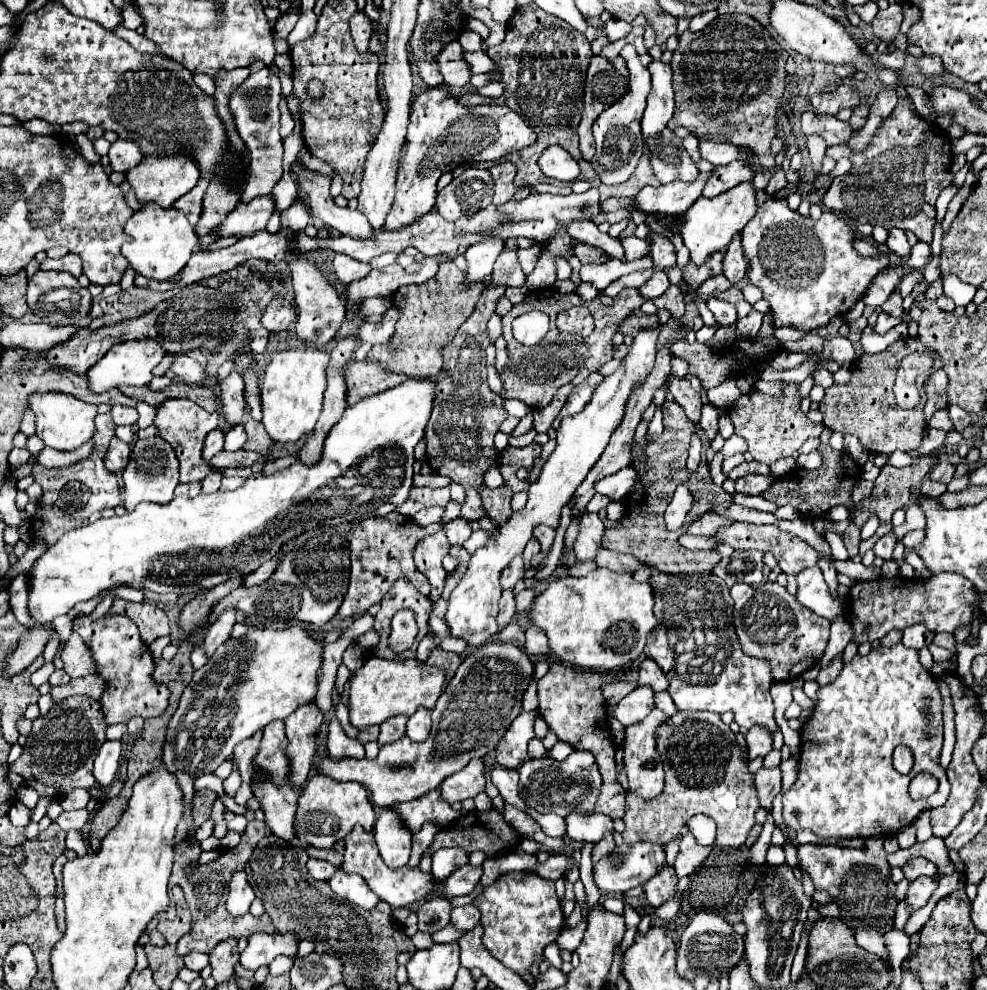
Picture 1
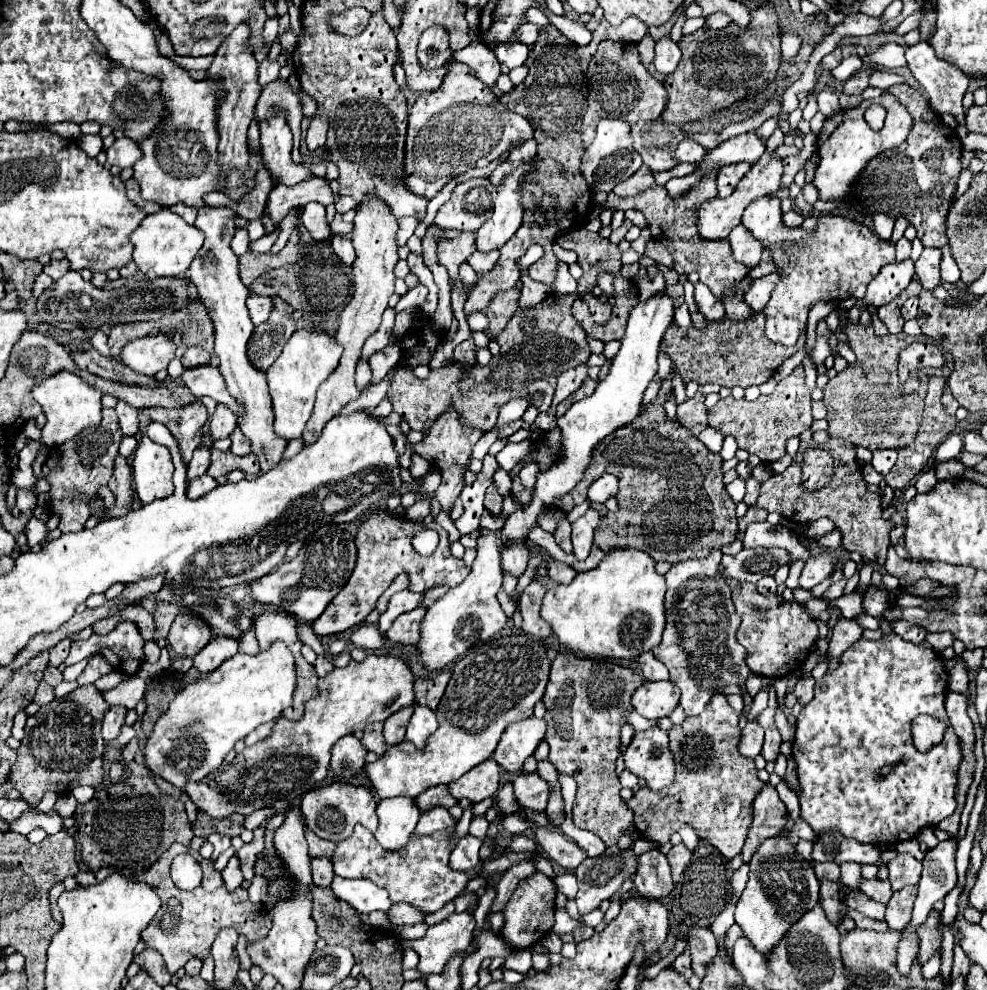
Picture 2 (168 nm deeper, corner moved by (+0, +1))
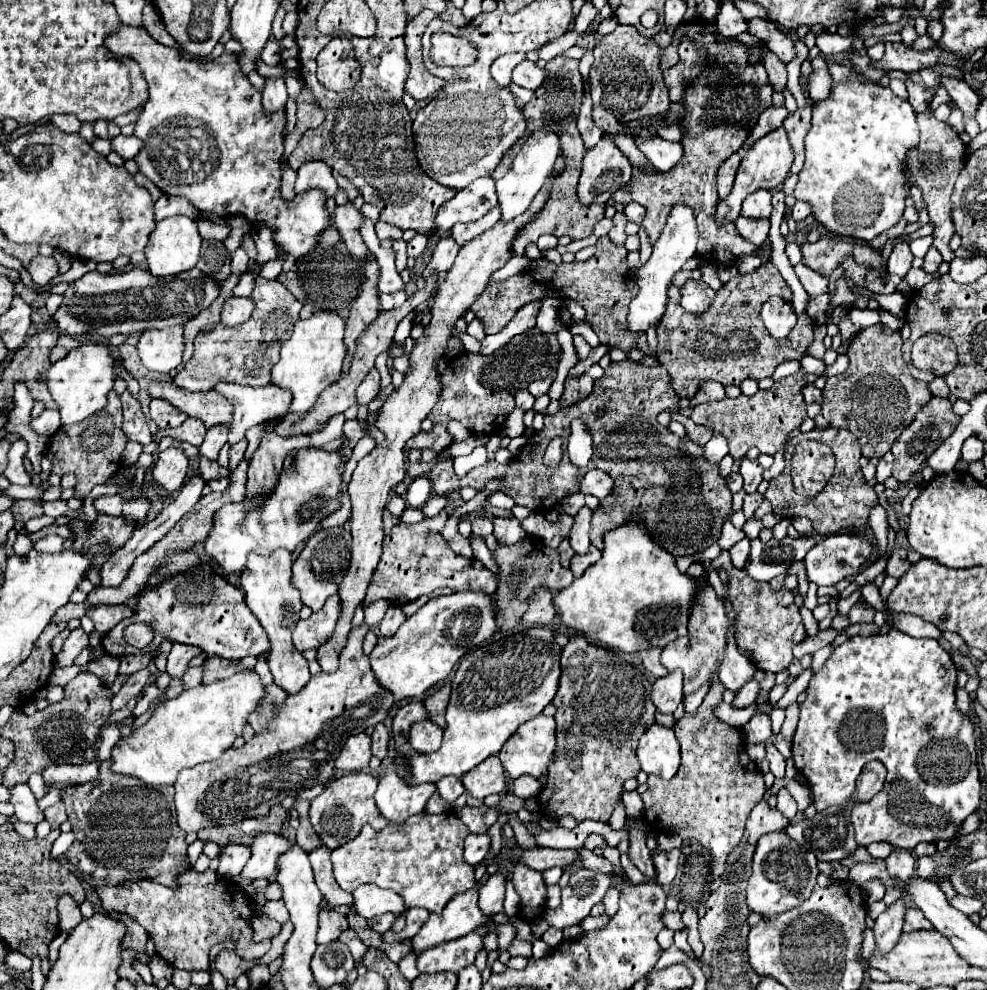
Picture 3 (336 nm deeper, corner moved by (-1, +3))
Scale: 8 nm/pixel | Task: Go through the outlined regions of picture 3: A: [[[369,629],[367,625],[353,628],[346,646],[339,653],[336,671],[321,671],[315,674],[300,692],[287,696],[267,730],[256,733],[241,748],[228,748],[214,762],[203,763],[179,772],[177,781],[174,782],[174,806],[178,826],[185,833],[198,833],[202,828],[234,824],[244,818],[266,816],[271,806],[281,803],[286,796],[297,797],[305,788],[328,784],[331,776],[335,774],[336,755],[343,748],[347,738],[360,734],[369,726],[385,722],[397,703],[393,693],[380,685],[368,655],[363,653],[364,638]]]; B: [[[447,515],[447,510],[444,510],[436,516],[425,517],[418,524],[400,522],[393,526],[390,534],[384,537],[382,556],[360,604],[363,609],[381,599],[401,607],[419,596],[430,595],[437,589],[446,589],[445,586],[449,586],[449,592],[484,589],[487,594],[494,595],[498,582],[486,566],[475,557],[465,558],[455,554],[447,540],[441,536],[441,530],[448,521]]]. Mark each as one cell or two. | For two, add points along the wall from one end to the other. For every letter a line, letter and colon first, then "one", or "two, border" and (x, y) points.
A: one
B: one

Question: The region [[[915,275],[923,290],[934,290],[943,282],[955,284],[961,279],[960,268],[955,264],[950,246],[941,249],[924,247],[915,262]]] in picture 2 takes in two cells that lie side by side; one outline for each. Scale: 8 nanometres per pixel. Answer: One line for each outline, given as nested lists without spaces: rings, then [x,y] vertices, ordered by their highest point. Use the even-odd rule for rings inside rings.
[[[949,245],[943,246],[941,250],[943,255],[941,260],[941,277],[943,282],[955,284],[956,281],[961,279],[960,268],[955,264]]]
[[[924,247],[920,258],[915,262],[915,275],[922,283],[923,290],[934,290],[943,283],[941,277],[942,250]]]

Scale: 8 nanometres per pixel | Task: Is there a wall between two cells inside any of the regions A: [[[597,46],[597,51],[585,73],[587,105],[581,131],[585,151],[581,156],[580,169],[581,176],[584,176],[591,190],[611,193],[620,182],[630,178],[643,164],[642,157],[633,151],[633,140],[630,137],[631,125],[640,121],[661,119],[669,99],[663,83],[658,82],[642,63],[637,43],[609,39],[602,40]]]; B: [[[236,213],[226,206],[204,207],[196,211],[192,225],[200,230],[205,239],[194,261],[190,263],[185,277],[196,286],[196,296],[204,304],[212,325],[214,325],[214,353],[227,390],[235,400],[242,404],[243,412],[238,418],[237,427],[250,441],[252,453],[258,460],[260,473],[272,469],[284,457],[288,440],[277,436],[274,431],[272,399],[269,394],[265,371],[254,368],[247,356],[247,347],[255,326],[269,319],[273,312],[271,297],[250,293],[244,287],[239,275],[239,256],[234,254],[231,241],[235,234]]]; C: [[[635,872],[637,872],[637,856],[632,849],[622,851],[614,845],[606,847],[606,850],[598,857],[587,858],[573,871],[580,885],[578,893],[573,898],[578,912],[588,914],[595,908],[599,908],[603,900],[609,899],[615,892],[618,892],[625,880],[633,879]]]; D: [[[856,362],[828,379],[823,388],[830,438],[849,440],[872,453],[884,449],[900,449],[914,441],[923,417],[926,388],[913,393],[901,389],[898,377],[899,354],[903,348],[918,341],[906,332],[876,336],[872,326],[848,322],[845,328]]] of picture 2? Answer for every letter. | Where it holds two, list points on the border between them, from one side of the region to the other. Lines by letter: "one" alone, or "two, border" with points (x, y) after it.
A: two, border (630, 125), (625, 120), (619, 118), (605, 117), (597, 123), (594, 138), (586, 147)
B: two, border (250, 293), (245, 299), (245, 305), (254, 326)
C: one
D: one

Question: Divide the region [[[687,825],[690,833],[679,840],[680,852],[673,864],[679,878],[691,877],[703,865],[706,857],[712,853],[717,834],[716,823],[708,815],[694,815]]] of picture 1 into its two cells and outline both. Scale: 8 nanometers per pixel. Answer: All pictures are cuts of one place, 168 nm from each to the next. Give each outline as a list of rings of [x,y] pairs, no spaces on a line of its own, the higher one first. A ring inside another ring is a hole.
[[[703,814],[694,815],[687,825],[690,829],[689,831],[694,834],[700,845],[715,844],[717,827],[712,817]]]
[[[692,832],[683,835],[679,841],[680,852],[677,854],[673,867],[679,878],[691,877],[700,865],[703,865],[706,857],[712,853],[714,845],[700,845]]]

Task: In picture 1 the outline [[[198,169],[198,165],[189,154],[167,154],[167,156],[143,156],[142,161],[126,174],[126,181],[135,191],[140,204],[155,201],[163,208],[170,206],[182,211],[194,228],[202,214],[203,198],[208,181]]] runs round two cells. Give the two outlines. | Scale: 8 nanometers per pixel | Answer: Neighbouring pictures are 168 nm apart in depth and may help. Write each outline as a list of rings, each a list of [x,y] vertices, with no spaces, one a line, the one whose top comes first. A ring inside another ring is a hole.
[[[167,154],[167,156],[143,156],[142,161],[126,174],[126,181],[135,191],[135,197],[140,204],[155,201],[163,208],[173,206],[173,203],[187,194],[190,189],[203,179],[204,175],[189,154]]]
[[[206,179],[199,180],[194,188],[190,189],[187,194],[182,195],[173,203],[173,207],[182,211],[194,228],[197,227],[197,222],[202,214],[203,198],[206,193],[207,184],[208,181]]]

